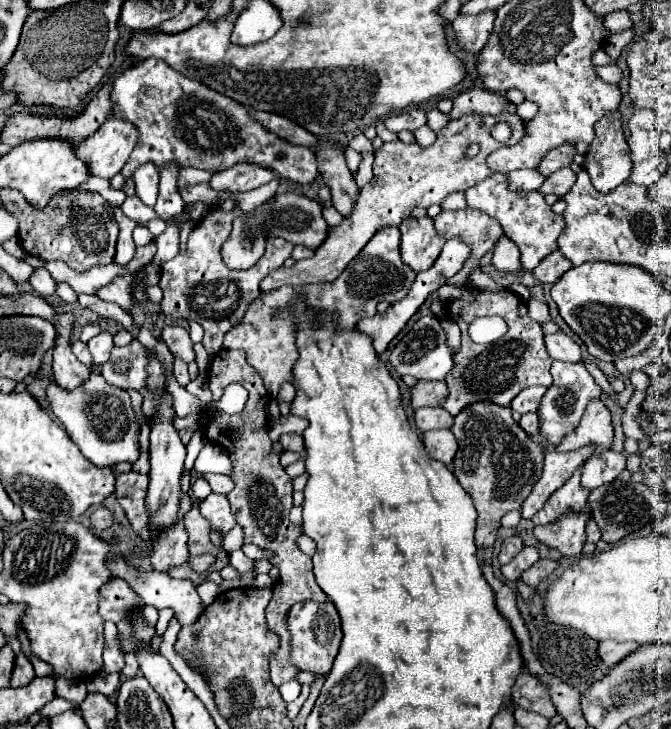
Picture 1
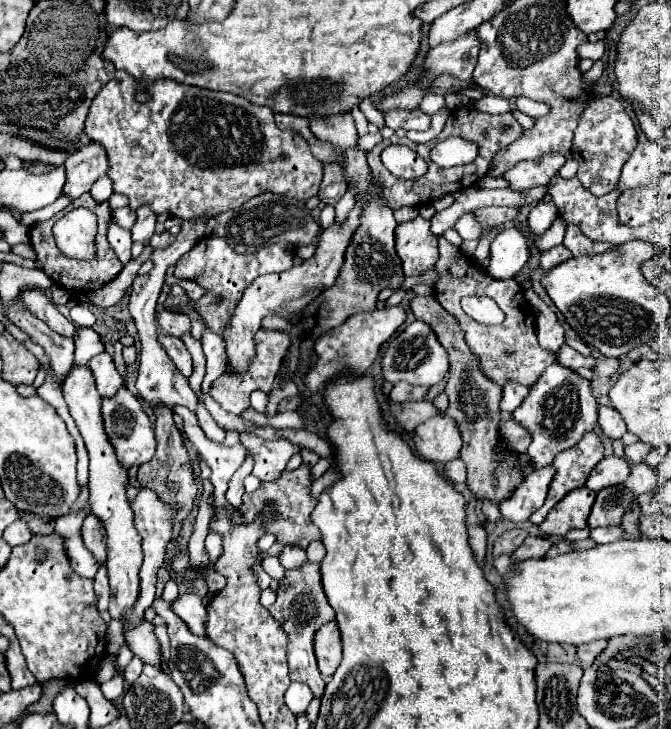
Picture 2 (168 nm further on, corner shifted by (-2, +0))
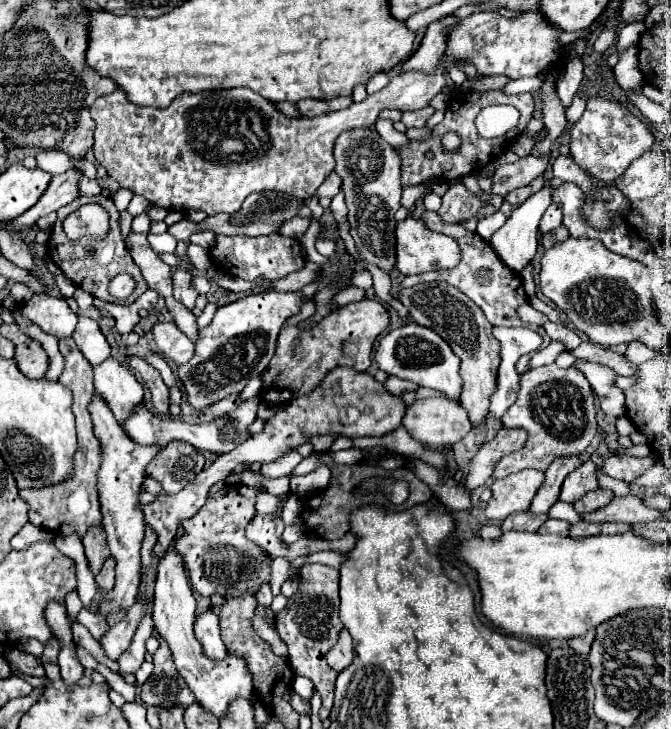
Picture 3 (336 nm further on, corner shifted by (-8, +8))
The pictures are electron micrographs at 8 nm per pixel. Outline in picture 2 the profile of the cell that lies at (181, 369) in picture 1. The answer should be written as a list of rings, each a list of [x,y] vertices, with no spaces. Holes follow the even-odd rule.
[[[160,334],[160,340],[162,340],[162,346],[166,348],[168,356],[172,358],[172,362],[176,364],[176,368],[186,376],[190,378],[192,374],[192,358],[184,346],[184,342],[180,338],[174,338],[174,336],[168,336],[168,334]]]

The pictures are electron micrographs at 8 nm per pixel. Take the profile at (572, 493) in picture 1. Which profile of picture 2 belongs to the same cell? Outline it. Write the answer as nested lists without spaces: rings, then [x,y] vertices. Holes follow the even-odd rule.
[[[586,432],[582,436],[582,440],[568,450],[562,450],[556,458],[554,458],[554,468],[556,468],[556,476],[550,484],[548,490],[548,498],[544,502],[542,508],[538,508],[530,520],[534,524],[542,524],[542,520],[546,518],[546,514],[550,512],[550,508],[554,508],[568,492],[576,490],[576,488],[584,488],[592,468],[604,458],[604,444],[598,438],[598,434]]]

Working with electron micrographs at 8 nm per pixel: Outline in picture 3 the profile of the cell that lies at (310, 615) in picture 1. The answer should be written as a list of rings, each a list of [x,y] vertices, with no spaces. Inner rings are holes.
[[[348,630],[340,632],[340,640],[336,644],[336,648],[332,648],[332,652],[328,652],[328,664],[336,670],[342,672],[344,668],[348,668],[354,660],[354,642]]]

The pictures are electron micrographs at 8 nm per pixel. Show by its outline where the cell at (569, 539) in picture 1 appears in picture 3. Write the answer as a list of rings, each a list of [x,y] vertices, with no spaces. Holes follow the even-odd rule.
[[[592,460],[580,464],[580,468],[576,468],[572,474],[566,476],[564,484],[562,484],[562,492],[560,492],[560,500],[564,502],[574,502],[580,496],[584,496],[586,492],[592,492],[598,488],[598,478],[596,478],[596,464]]]

